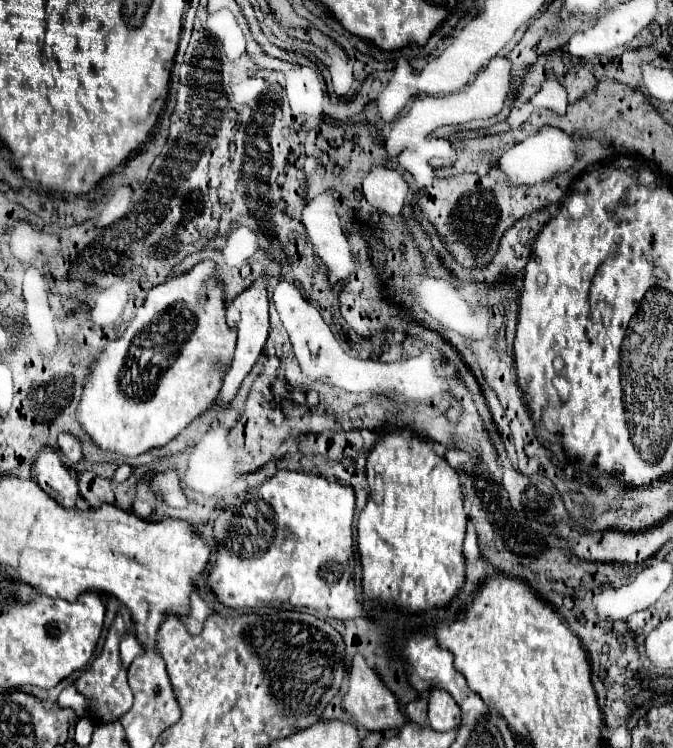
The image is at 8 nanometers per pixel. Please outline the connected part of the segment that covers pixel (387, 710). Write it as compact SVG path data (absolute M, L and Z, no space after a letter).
M353 656L349 668L349 690L341 702L343 710L351 716L351 720L367 730L385 730L385 728L399 728L405 722L403 712L397 708L397 698L383 686L379 676L373 668L367 666L363 656Z

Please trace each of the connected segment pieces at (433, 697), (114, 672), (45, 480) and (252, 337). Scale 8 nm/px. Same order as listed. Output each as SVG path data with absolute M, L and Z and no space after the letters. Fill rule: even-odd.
M431 690L429 694L429 710L427 710L429 726L437 732L453 730L461 724L461 710L451 694L443 690Z
M117 616L113 622L113 628L109 630L109 636L107 636L107 642L105 642L101 656L95 658L91 668L85 670L75 682L77 690L83 696L87 696L89 700L93 700L93 706L91 706L93 724L107 724L111 720L117 720L133 704L133 694L131 694L131 688L127 684L127 672L121 668L121 662L119 662L119 642L125 638L125 628L127 628L127 622L121 616Z
M43 448L33 466L35 482L63 508L75 508L79 500L77 478L61 464L59 454L51 448Z
M259 278L249 290L245 290L243 294L239 294L229 306L227 306L227 326L231 328L237 328L237 342L235 342L235 354L233 354L233 360L231 360L231 366L225 370L225 376L223 376L223 384L221 384L221 390L219 390L219 396L215 400L217 408L227 408L243 378L251 372L251 368L257 364L261 352L263 352L263 346L267 342L267 334L269 334L269 302L267 302L267 290L265 290L265 280L267 278Z

